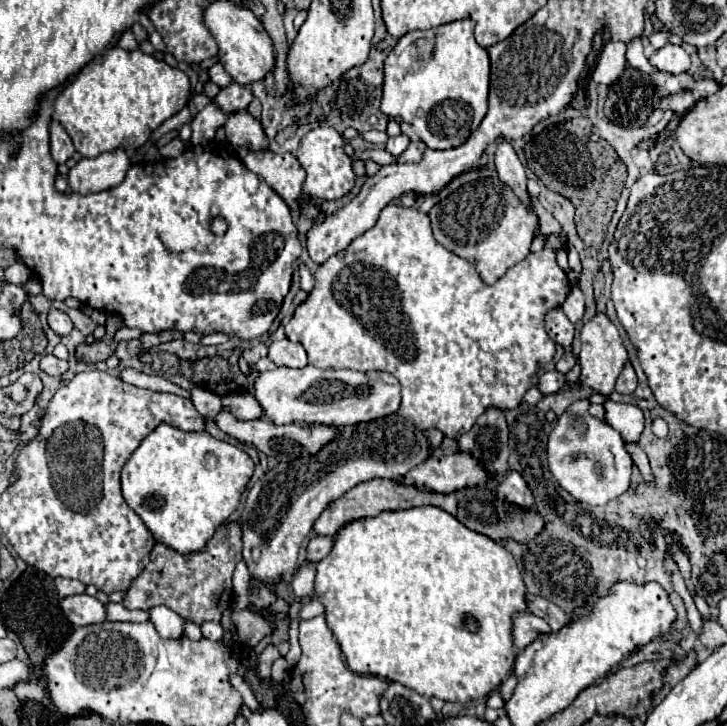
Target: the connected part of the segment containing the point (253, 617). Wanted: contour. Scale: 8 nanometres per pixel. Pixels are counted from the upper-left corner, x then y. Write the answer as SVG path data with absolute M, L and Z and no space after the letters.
M250 609L232 611L232 623L238 629L240 641L250 647L256 647L272 631L270 621L262 613L254 613Z

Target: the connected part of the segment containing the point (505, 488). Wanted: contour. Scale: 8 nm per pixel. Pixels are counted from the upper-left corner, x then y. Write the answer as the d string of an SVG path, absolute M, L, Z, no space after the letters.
M508 471L504 475L502 483L498 483L498 487L496 487L496 493L498 493L500 499L504 499L508 503L514 503L518 507L524 507L524 509L532 509L534 507L532 491L528 489L526 481L516 471Z

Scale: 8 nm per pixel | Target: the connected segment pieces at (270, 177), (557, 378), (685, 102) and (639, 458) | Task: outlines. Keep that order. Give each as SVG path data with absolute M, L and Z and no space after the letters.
M248 153L242 163L262 175L266 179L266 183L286 201L286 205L292 209L292 213L298 213L298 195L302 193L302 183L306 177L304 167L300 165L300 161L296 159L296 155L292 153Z
M552 369L552 371L546 371L546 373L540 377L538 389L540 389L544 395L552 395L552 393L556 393L564 383L566 383L566 375L560 373L560 371L556 371L556 369Z
M684 91L684 93L680 93L680 95L668 95L668 97L662 97L662 99L658 101L656 107L662 109L662 111L670 109L670 111L682 115L682 113L688 111L694 103L696 103L696 99L694 99L692 91Z
M626 445L626 449L628 449L628 453L630 453L634 465L640 469L644 481L646 481L646 483L652 483L652 481L654 481L654 475L652 475L652 469L650 469L648 457L646 457L646 453L640 449L640 445Z

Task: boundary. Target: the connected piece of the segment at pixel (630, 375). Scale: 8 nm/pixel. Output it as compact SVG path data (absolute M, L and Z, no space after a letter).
M628 361L624 367L622 367L622 373L620 373L620 377L618 377L618 381L616 381L616 391L618 393L626 393L626 395L632 395L634 393L634 389L636 389L636 373L634 373L634 367L632 367L632 363Z

